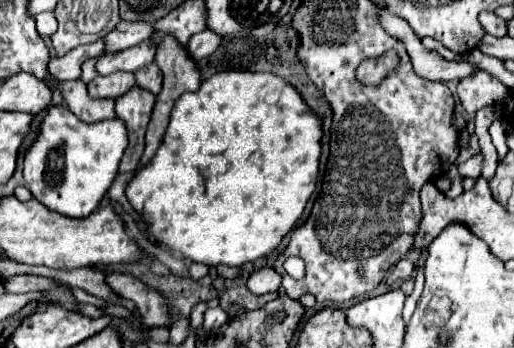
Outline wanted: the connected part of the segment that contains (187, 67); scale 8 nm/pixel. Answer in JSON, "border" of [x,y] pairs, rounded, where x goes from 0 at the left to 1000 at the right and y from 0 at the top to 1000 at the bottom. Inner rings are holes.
{"border":[[[321,103],[313,132],[305,138],[305,161],[302,161],[302,184],[309,190],[309,201],[317,207],[317,259],[313,270],[305,276],[305,293],[302,293],[302,310],[298,310],[298,333],[294,333],[294,351],[290,351],[290,368],[286,368],[286,391],[282,391],[282,437],[278,437],[278,460],[270,477],[282,477],[305,437],[313,402],[317,402],[317,385],[321,385],[321,368],[329,356],[329,333],[333,333],[333,316],[337,316],[337,299],[340,287],[360,270],[360,264],[379,264],[387,247],[391,247],[391,213],[387,201],[379,195],[379,178],[368,167],[364,144],[356,132],[348,132],[348,121],[340,121],[333,103]]]}

